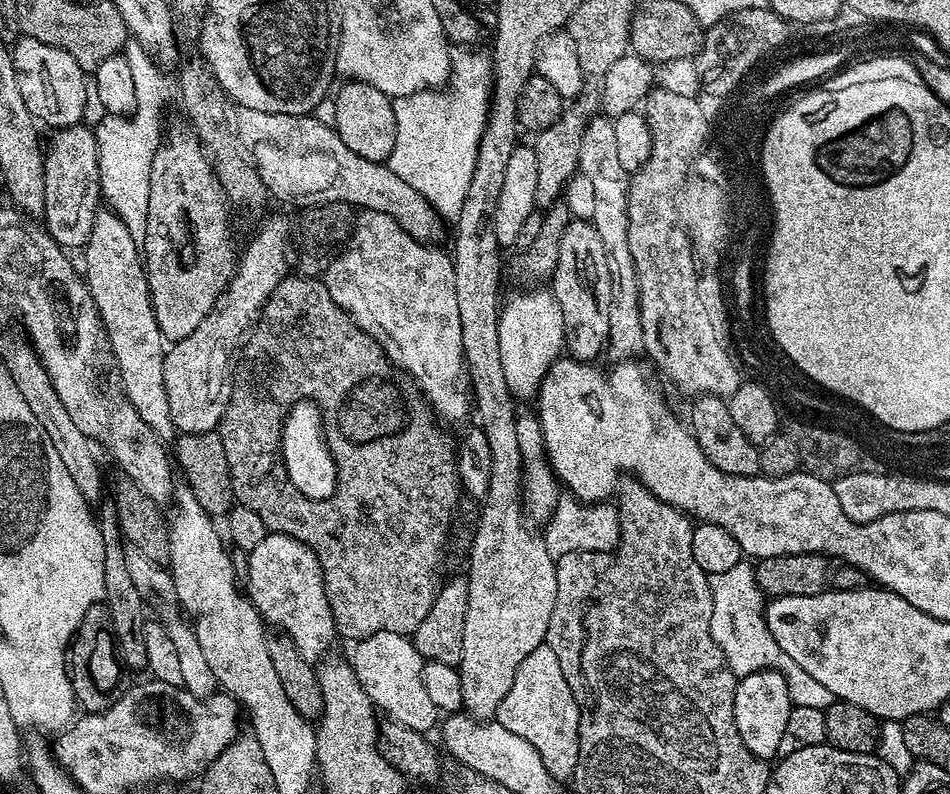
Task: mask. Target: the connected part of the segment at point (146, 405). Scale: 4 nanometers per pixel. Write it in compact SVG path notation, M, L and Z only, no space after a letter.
M104 206L97 211L92 233L84 243L82 255L84 283L98 306L104 329L108 331L110 356L116 359L116 368L124 383L123 395L127 396L134 410L138 410L142 422L149 424L161 441L171 441L174 429L164 385L166 341L152 309L152 295L148 293L148 273L144 270L137 237L130 234L118 214Z

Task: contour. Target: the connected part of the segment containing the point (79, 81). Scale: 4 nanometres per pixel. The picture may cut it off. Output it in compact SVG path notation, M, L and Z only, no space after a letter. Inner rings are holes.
M21 35L19 39L11 45L12 61L14 62L14 74L18 74L18 90L22 90L22 102L30 110L30 114L41 125L49 124L49 129L69 128L74 124L81 123L86 110L86 72L80 68L78 62L66 54L65 50L56 46L46 45L37 38Z

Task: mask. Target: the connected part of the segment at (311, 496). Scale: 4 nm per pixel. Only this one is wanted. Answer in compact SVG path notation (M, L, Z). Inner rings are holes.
M299 400L289 410L281 432L281 459L288 480L308 500L325 500L336 492L336 463L325 446L320 411L310 400Z

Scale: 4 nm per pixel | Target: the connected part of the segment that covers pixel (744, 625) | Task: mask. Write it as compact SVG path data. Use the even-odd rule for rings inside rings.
M740 559L738 566L726 570L726 574L711 577L712 582L712 617L710 634L718 642L718 650L726 654L726 662L737 678L761 672L767 668L781 672L788 679L788 693L795 706L814 706L829 708L834 702L830 690L817 682L811 674L806 674L782 646L774 640L774 634L764 621L766 597L756 585L755 567L747 559Z

